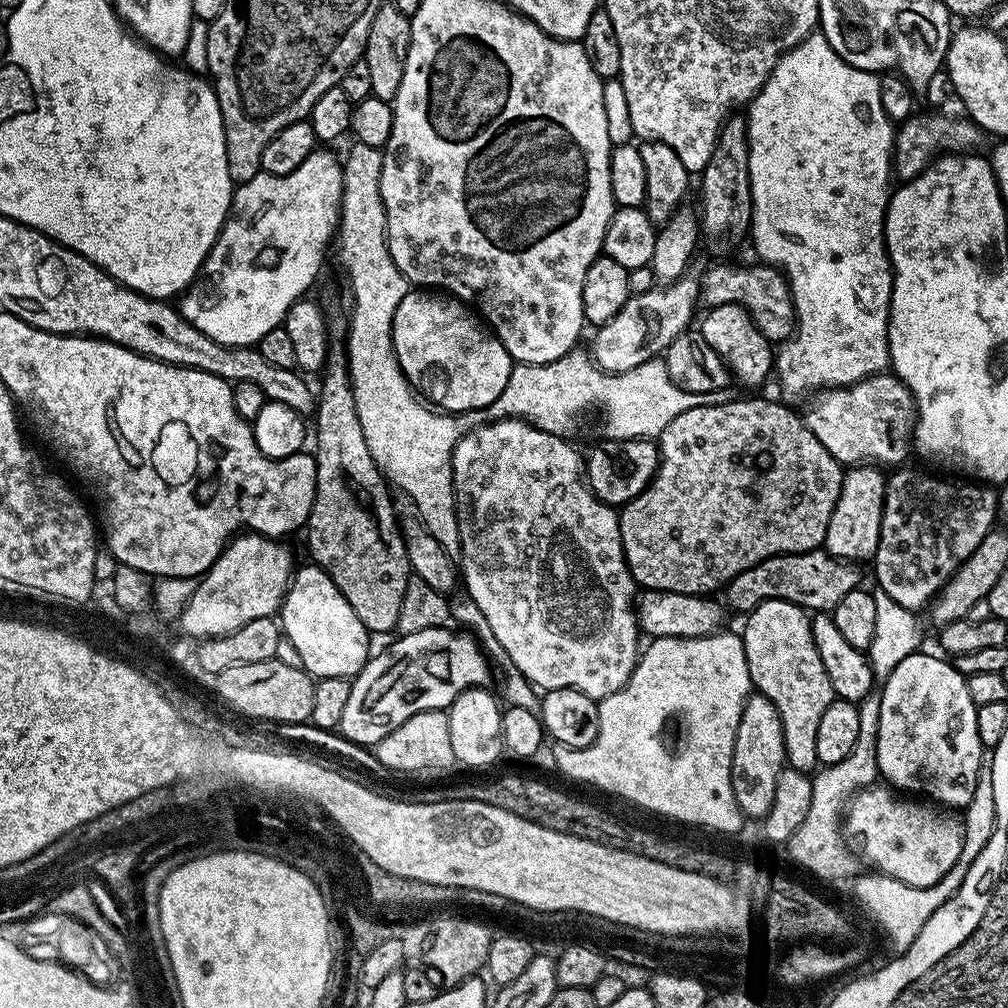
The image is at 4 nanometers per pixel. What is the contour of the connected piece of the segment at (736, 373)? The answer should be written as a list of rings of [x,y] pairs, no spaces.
[[[718,304],[707,309],[704,321],[698,325],[702,339],[717,352],[728,365],[733,377],[748,388],[756,388],[774,372],[774,344],[758,330],[748,309],[743,304]]]

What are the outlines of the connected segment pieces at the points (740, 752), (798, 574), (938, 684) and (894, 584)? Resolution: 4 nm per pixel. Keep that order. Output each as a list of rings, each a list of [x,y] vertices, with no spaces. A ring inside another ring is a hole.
[[[759,694],[749,695],[744,702],[742,718],[738,722],[732,759],[734,798],[745,817],[763,818],[770,810],[770,802],[774,802],[774,786],[778,783],[778,774],[784,767],[784,739],[778,710],[774,702],[770,702],[770,698]]]
[[[823,550],[771,556],[734,577],[723,589],[723,603],[741,614],[754,611],[763,600],[794,602],[805,610],[831,610],[846,594],[861,587],[860,572],[856,568],[859,567],[855,563],[839,560]]]
[[[917,650],[902,658],[902,662],[898,662],[898,666],[894,666],[892,673],[883,681],[884,693],[880,696],[880,717],[876,720],[874,745],[878,758],[876,771],[901,793],[919,794],[949,810],[964,810],[974,798],[979,759],[985,748],[978,738],[977,707],[970,698],[966,677],[956,669],[955,663],[936,656],[927,656],[924,650]]]
[[[916,468],[906,469],[893,471],[896,473],[885,481],[879,546],[872,566],[879,591],[915,611],[931,605],[962,562],[978,550],[982,538],[993,531],[992,523],[998,520],[998,492],[983,482],[951,484]]]

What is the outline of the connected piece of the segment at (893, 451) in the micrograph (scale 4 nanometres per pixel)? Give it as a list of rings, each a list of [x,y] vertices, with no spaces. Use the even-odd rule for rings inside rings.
[[[891,371],[877,372],[857,384],[825,387],[807,404],[808,409],[802,412],[804,423],[841,466],[900,466],[905,463],[908,452],[910,456],[916,426],[916,400]]]

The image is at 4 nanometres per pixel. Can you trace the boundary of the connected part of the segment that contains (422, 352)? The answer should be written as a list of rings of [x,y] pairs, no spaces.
[[[409,290],[406,298],[398,302],[392,323],[392,345],[400,368],[413,389],[429,405],[449,414],[488,408],[490,402],[494,402],[494,398],[506,390],[514,363],[506,346],[502,346],[500,339],[485,327],[481,317],[469,305],[451,294],[441,294],[436,290]]]

